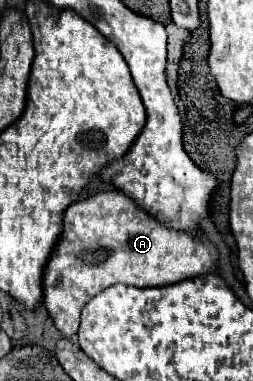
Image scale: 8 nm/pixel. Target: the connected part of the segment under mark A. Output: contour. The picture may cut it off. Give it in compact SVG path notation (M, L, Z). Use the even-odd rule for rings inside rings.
M101 191L71 203L63 213L63 233L45 265L41 283L43 307L55 327L65 337L73 337L83 305L115 283L157 287L213 271L217 271L217 249L205 235L161 227L121 191Z

